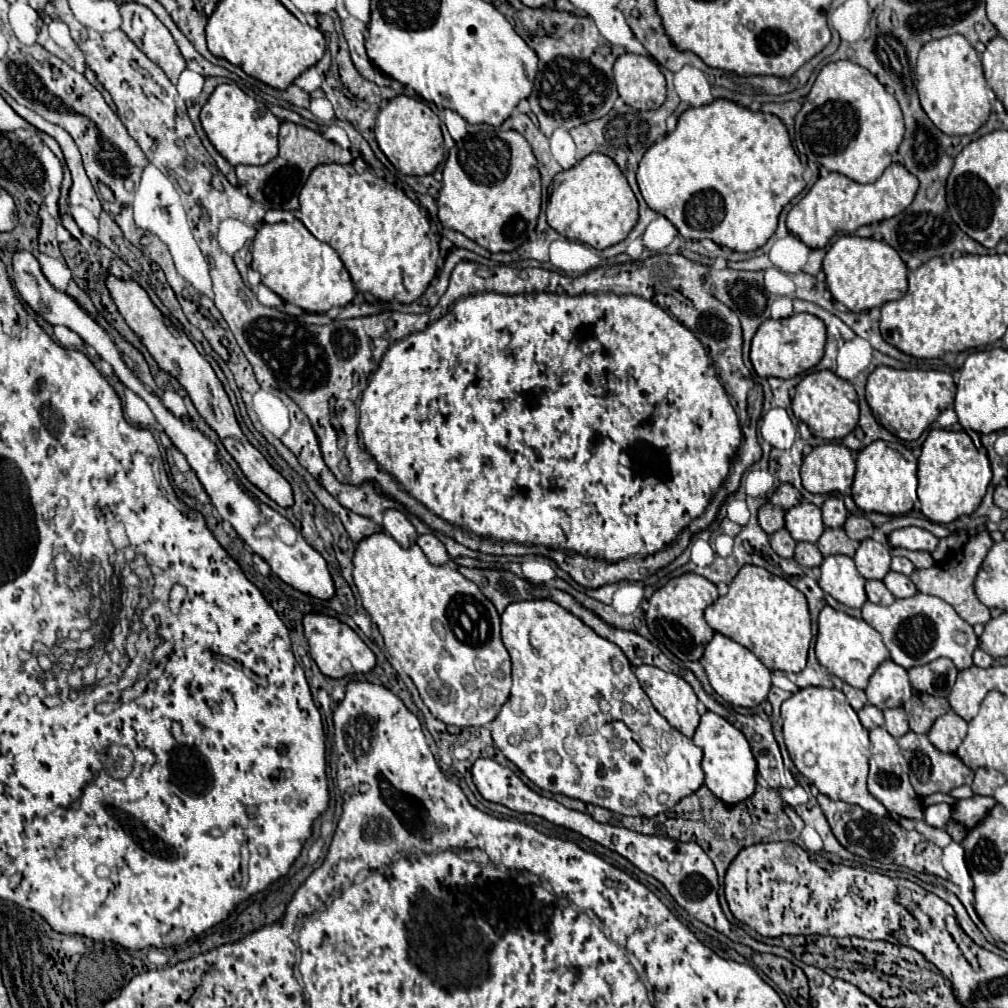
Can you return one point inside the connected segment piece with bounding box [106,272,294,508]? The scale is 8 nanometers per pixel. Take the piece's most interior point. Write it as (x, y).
(171, 348)

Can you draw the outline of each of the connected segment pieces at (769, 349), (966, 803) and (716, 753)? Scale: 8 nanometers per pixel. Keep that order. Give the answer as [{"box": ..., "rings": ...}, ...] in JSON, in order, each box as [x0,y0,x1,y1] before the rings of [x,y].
[{"box":[750,314,826,378],"rings":[[[792,314],[782,320],[764,320],[752,338],[750,362],[760,378],[794,378],[810,368],[814,368],[824,356],[826,326],[820,318],[812,314]]]},{"box":[952,796,996,830],"rings":[[[972,796],[968,800],[958,800],[958,808],[952,812],[952,818],[970,830],[980,820],[984,820],[984,816],[990,812],[994,804],[996,800],[990,796]]]},{"box":[692,712,758,804],"rings":[[[704,712],[692,740],[696,746],[704,750],[704,758],[702,758],[702,770],[706,774],[704,784],[710,788],[710,792],[716,798],[720,798],[726,804],[738,804],[754,794],[756,772],[758,772],[756,758],[754,758],[750,742],[736,726],[732,726],[728,720],[724,720],[722,716],[714,712]]]}]

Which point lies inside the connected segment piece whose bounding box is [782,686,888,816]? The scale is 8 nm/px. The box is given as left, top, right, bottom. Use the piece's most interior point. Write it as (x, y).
(819, 721)

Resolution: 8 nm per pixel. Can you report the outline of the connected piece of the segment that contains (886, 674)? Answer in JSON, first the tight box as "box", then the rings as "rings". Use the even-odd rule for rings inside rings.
{"box":[866,660,912,710],"rings":[[[884,660],[872,674],[866,696],[868,703],[880,710],[902,706],[912,696],[906,670],[892,660]]]}

